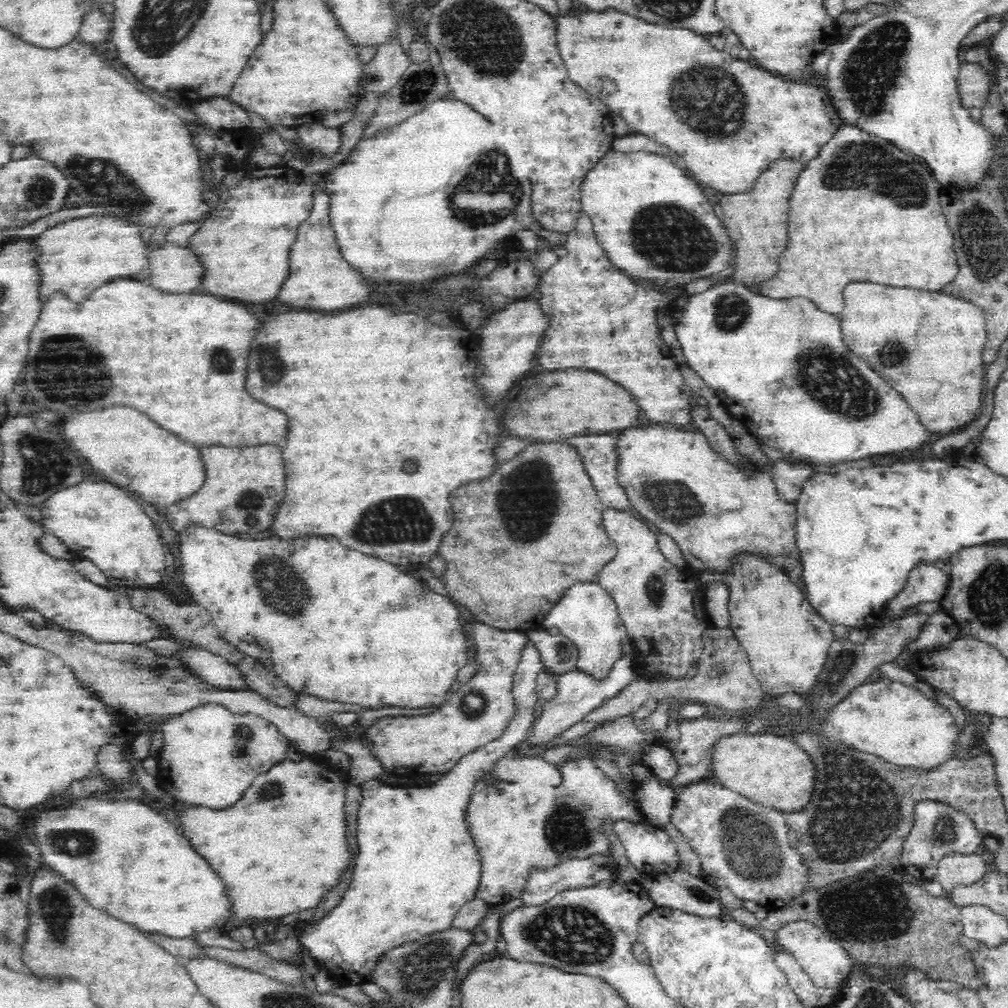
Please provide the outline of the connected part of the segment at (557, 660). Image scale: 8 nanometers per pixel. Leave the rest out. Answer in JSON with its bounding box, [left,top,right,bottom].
[526,628,578,676]

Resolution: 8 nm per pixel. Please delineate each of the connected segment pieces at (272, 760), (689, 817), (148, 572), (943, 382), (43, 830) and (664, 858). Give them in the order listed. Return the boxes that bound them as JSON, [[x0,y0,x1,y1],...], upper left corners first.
[[156,703,293,810],[671,780,807,909],[42,482,166,589],[840,282,987,434],[32,796,230,938],[612,820,680,874]]

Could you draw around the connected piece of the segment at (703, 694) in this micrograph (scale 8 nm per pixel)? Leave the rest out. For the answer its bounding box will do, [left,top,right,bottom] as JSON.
[583,625,765,722]

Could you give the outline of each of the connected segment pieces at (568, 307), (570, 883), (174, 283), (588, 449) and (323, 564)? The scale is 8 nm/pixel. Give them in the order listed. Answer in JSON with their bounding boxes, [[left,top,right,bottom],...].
[[536,209,696,426],[519,857,616,905],[147,240,202,294],[560,433,632,512],[179,526,471,710]]

